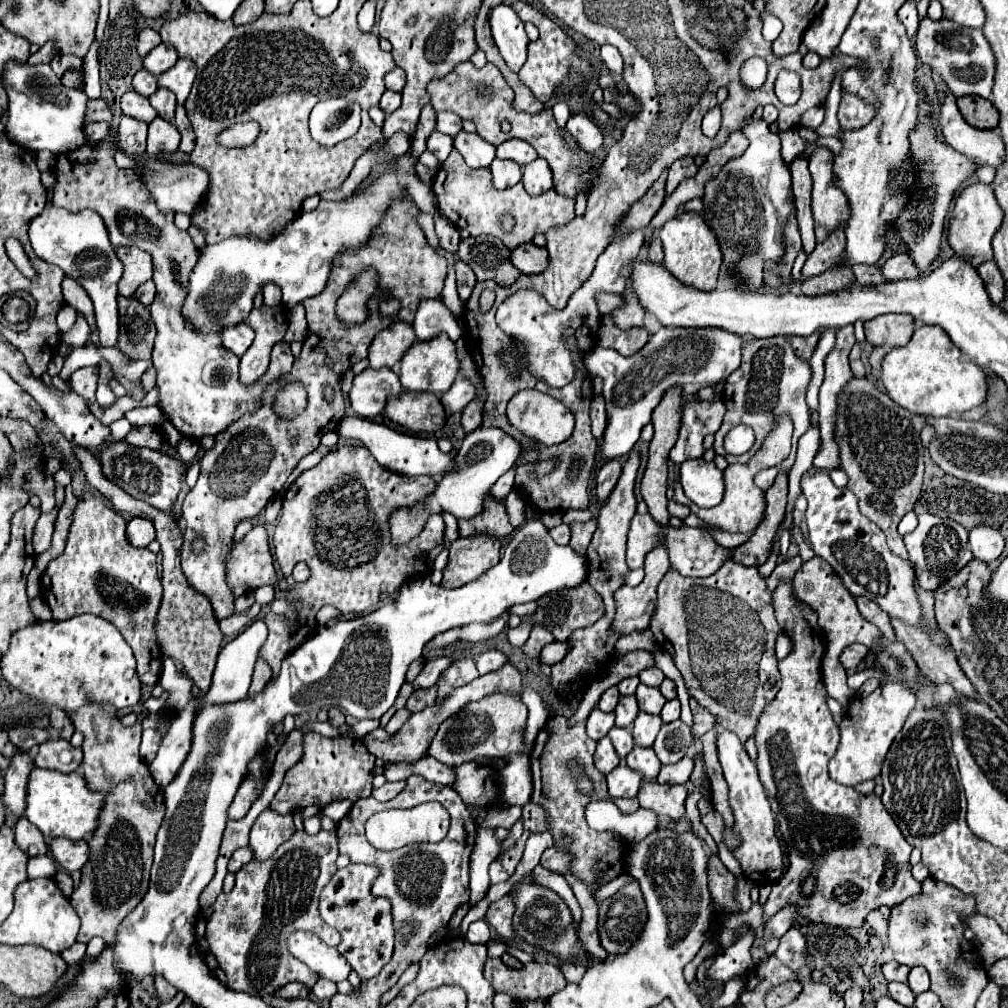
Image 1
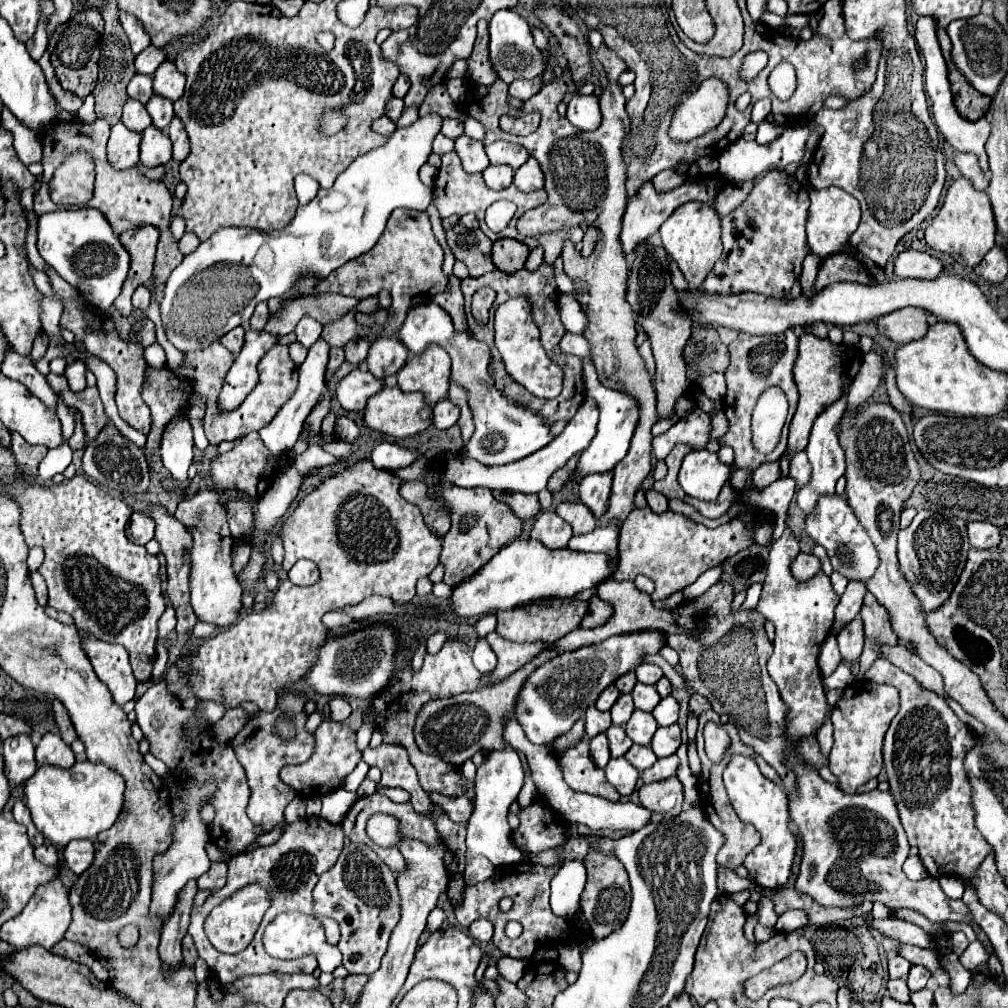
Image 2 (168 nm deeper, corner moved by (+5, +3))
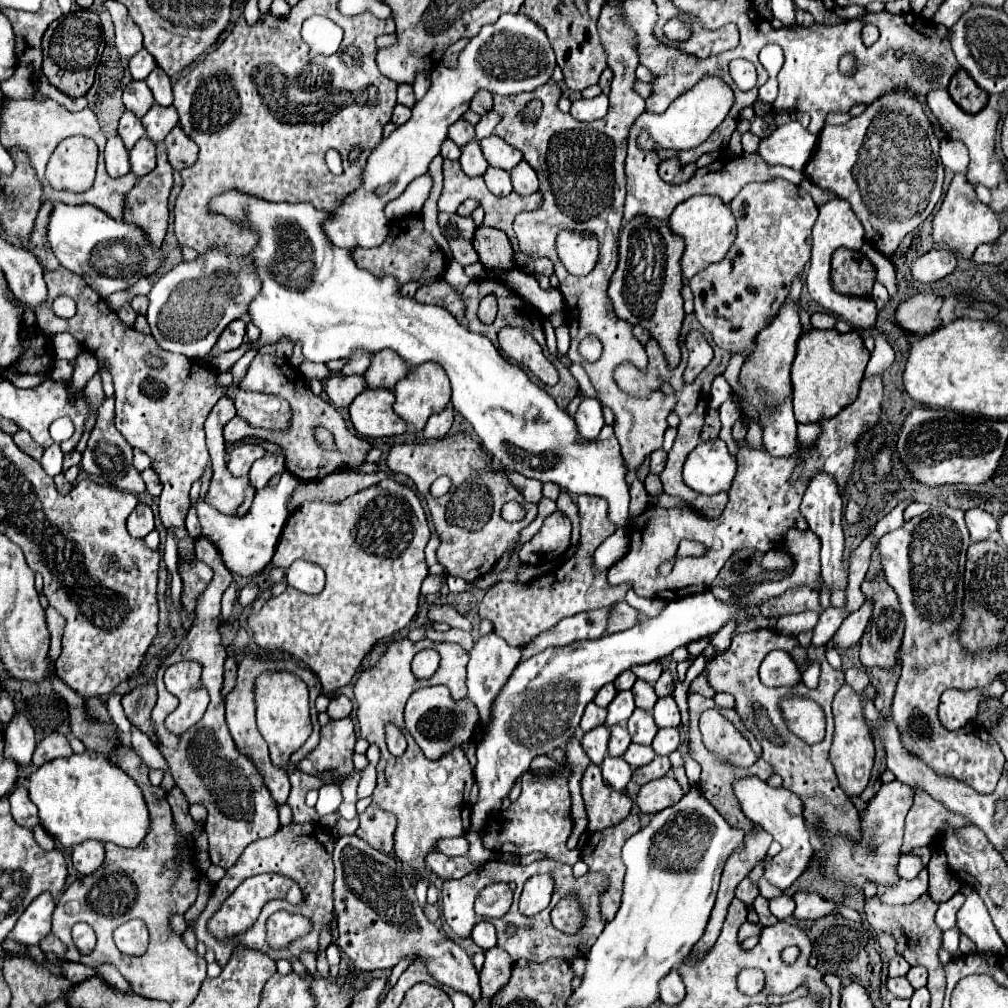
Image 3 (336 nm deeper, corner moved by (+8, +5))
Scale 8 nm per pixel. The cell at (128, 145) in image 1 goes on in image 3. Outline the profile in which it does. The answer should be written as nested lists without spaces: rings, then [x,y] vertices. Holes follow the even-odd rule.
[[[119,136],[107,138],[105,164],[107,164],[107,172],[111,178],[119,178],[119,176],[125,176],[129,172],[129,168],[131,168],[129,150],[125,148],[125,144],[121,142]]]

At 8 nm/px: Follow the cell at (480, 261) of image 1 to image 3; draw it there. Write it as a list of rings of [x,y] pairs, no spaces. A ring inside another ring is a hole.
[[[441,212],[439,214],[439,226],[441,226],[441,232],[443,232],[443,236],[447,238],[447,242],[451,246],[453,258],[459,264],[467,266],[467,264],[479,262],[477,252],[473,248],[473,232],[477,230],[477,224],[473,222],[471,216],[463,218],[459,214]]]

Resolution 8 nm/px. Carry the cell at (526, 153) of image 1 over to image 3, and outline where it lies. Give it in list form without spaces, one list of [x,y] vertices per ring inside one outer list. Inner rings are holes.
[[[495,134],[483,138],[479,144],[481,144],[483,156],[489,162],[489,166],[495,166],[501,170],[513,170],[523,158],[517,148],[513,148],[511,144],[507,144],[503,138]]]

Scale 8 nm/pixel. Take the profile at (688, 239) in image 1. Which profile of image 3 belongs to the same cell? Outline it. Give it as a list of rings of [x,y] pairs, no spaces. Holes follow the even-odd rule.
[[[693,196],[685,202],[681,202],[673,214],[669,216],[669,228],[673,234],[683,238],[685,250],[681,256],[681,270],[683,276],[689,280],[697,272],[705,270],[709,264],[719,262],[725,258],[727,250],[731,248],[735,240],[735,218],[727,204],[721,202],[717,196]]]

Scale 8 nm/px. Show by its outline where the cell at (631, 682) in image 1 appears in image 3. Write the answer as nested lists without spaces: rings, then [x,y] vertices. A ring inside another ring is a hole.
[[[625,670],[613,684],[617,686],[617,690],[631,690],[633,688],[633,684],[635,684],[635,674],[631,672],[631,670]]]

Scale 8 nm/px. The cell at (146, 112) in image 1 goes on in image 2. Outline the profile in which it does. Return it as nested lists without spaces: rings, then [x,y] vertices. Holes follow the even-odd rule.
[[[128,98],[124,104],[124,114],[122,114],[122,124],[126,128],[132,128],[132,132],[144,132],[150,124],[152,118],[146,112],[146,106]]]

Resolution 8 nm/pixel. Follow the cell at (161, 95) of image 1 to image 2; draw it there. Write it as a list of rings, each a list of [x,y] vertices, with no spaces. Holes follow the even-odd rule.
[[[152,96],[152,100],[146,104],[146,110],[148,110],[150,118],[152,118],[152,124],[158,130],[164,130],[170,124],[170,120],[174,118],[172,102],[164,100],[162,96]]]

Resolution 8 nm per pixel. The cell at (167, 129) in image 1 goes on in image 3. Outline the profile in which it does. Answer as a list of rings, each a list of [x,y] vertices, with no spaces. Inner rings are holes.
[[[143,136],[131,150],[131,170],[137,176],[145,176],[155,168],[155,158],[157,158],[155,142],[149,142],[149,138]]]

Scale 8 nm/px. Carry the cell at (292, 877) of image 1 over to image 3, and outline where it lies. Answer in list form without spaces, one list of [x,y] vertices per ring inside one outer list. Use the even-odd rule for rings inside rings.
[[[309,822],[305,826],[301,824],[289,824],[289,826],[281,826],[279,832],[275,836],[269,836],[269,838],[263,838],[263,840],[257,840],[257,842],[251,842],[245,852],[241,854],[241,858],[227,870],[227,874],[221,878],[221,882],[217,882],[217,886],[213,888],[209,900],[207,900],[207,906],[205,910],[199,914],[199,918],[195,918],[189,926],[193,928],[195,932],[195,938],[197,942],[203,942],[209,950],[215,952],[215,962],[223,968],[225,962],[233,956],[233,950],[237,946],[243,946],[243,948],[251,948],[251,950],[257,950],[257,952],[263,952],[267,954],[269,958],[273,960],[299,960],[303,952],[317,952],[319,950],[319,934],[323,928],[329,928],[331,930],[331,922],[333,922],[333,862],[331,862],[331,852],[325,848],[325,842],[333,842],[333,836],[329,832],[325,832],[325,828],[319,824],[319,822]],[[263,872],[277,872],[277,874],[283,874],[287,878],[293,878],[301,890],[303,890],[303,902],[299,904],[289,904],[289,902],[281,902],[281,900],[273,900],[269,902],[257,922],[253,924],[253,928],[233,940],[233,942],[217,942],[215,938],[209,938],[209,932],[207,932],[207,920],[209,920],[209,910],[217,910],[217,906],[221,906],[221,902],[249,876],[253,874],[263,874]],[[275,910],[293,910],[293,912],[299,912],[299,914],[305,914],[311,922],[313,922],[313,930],[311,934],[307,934],[307,938],[299,938],[299,940],[293,941],[285,950],[271,950],[267,948],[265,944],[265,922],[267,918],[275,912]]]

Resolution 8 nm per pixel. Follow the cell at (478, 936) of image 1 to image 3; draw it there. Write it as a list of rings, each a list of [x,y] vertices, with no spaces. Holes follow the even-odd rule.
[[[487,920],[479,922],[479,924],[473,928],[471,938],[473,938],[473,942],[475,942],[479,948],[483,948],[483,950],[493,948],[493,946],[495,946],[495,942],[497,942],[495,928],[493,928],[493,924],[491,924],[491,922],[487,922]]]

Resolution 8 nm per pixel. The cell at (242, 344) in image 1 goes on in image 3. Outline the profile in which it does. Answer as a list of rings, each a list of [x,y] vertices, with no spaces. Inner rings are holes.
[[[233,320],[221,334],[221,338],[217,340],[217,348],[221,352],[227,352],[227,350],[235,350],[241,346],[243,342],[243,336],[245,336],[245,320]]]

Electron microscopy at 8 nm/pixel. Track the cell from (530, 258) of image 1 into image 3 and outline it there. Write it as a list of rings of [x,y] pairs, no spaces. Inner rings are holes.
[[[479,226],[475,232],[473,246],[479,254],[479,262],[485,266],[485,270],[493,272],[505,272],[513,270],[513,248],[509,238],[495,228],[483,228]]]

